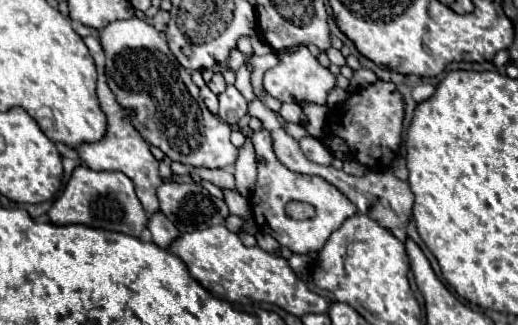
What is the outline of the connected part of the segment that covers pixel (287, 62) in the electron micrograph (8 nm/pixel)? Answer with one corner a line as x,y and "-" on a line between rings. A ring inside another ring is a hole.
300,46
294,52
280,52
276,56
278,64
264,74
264,88
268,94
278,98
280,102
304,100
314,104
326,104
326,96
336,86
336,78
328,68
320,66
320,62
310,54
306,46

